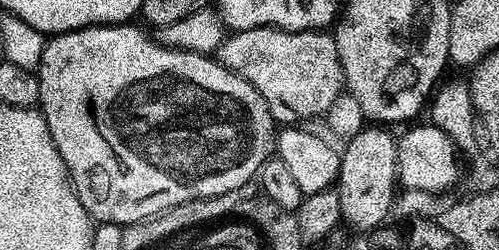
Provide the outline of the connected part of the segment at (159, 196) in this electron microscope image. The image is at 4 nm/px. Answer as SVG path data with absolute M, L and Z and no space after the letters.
M135 24L90 26L84 30L71 30L68 34L57 34L44 41L37 67L41 84L38 109L43 111L43 119L65 164L67 176L75 187L76 196L92 219L99 224L122 228L131 222L154 218L156 214L162 214L182 202L194 198L212 198L233 188L241 188L258 175L263 163L272 157L273 147L277 142L277 126L271 117L267 101L259 95L257 88L253 88L253 84L249 84L232 70L220 66L214 57L194 54L188 50L168 50L166 46L156 44L148 35L147 38Z

